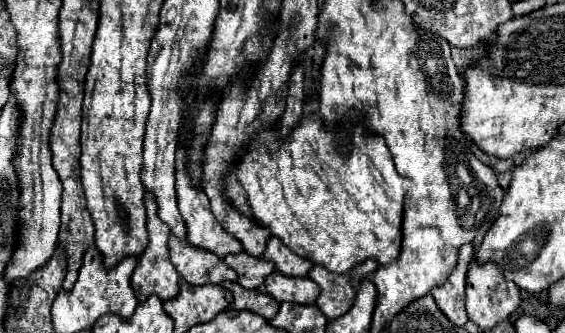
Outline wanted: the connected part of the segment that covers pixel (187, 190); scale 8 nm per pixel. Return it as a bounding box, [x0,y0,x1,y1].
[177,153,243,257]

